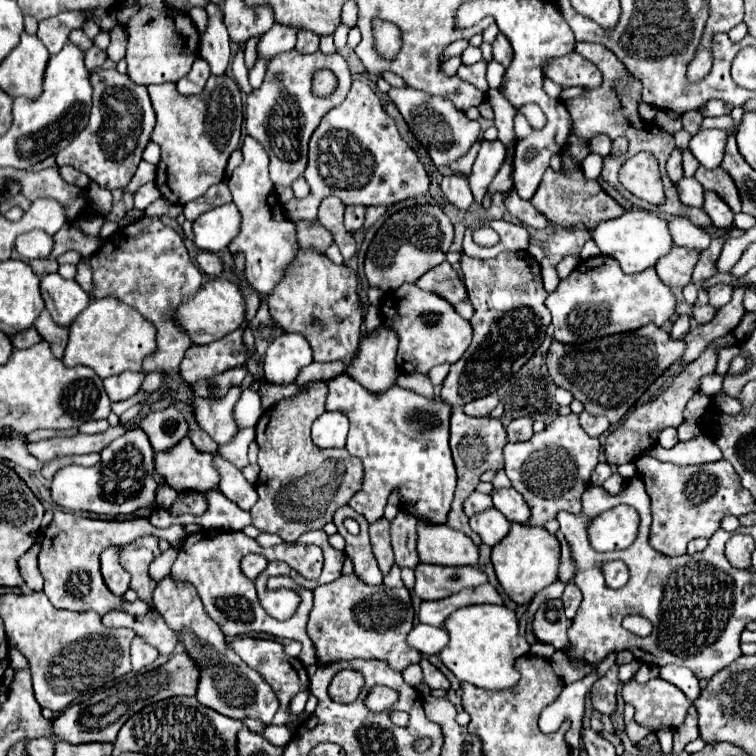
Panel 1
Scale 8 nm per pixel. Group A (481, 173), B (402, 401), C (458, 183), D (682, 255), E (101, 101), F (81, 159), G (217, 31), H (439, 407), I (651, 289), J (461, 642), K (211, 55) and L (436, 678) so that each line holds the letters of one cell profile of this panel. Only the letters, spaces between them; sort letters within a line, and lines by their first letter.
A
B H
C
D
E F
G K
I
J
L

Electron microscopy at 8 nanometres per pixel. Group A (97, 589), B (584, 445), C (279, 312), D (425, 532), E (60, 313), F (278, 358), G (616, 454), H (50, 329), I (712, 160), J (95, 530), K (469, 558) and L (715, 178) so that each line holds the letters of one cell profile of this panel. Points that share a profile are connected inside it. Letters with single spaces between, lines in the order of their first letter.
A J
B
C
D K
E
F
G
H
I
L

